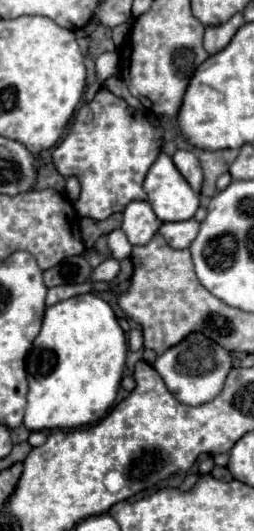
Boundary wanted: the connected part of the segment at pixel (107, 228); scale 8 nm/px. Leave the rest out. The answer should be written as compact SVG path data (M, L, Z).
M115 213L115 215L111 215L111 217L105 219L105 221L95 221L95 219L83 217L83 219L81 219L81 235L83 235L85 245L91 249L93 243L95 243L101 235L109 235L113 229L119 229L119 227L121 227L121 221L123 221L123 215L121 215L121 213Z

